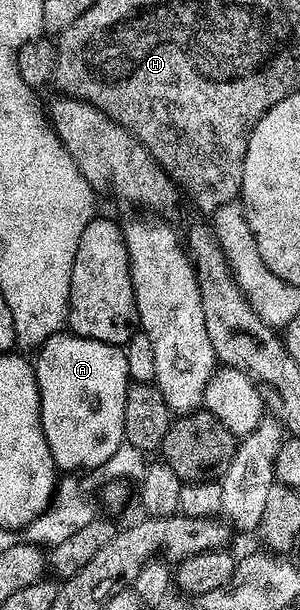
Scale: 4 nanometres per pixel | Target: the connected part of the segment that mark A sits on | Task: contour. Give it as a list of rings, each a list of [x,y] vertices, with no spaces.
[[[60,332],[49,336],[49,340],[45,340],[43,345],[38,347],[37,354],[39,359],[36,357],[33,365],[35,379],[39,385],[41,424],[56,467],[63,472],[98,471],[109,460],[109,456],[113,456],[113,452],[117,452],[117,448],[125,442],[125,396],[129,379],[122,349],[82,338],[80,334]]]

